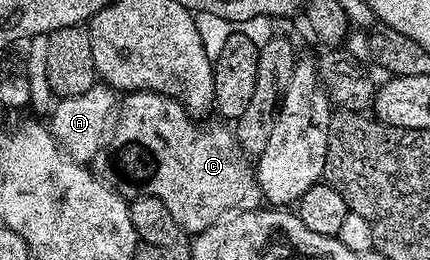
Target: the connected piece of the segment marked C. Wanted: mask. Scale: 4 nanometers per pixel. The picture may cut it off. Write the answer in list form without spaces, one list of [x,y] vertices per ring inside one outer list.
[[[158,92],[128,93],[128,96],[120,101],[115,123],[121,130],[121,136],[125,138],[145,140],[149,146],[155,146],[163,152],[179,152],[177,162],[175,158],[163,162],[163,182],[157,184],[155,190],[159,194],[155,194],[155,198],[159,198],[159,202],[163,202],[163,206],[171,210],[171,218],[179,222],[184,232],[196,234],[234,212],[254,212],[256,208],[262,207],[263,197],[254,165],[250,157],[241,151],[234,129],[228,123],[201,124],[205,122],[194,118],[178,100],[172,100],[170,96]]]

